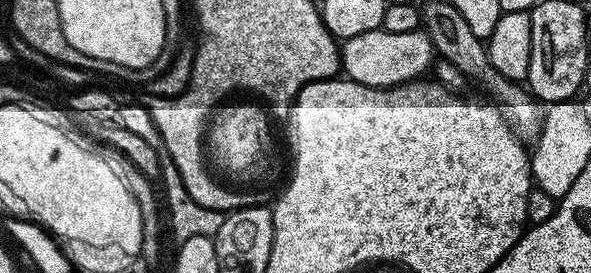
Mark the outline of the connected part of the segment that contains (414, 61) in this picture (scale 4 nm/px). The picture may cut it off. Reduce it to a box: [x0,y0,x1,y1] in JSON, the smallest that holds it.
[340,29,434,87]

